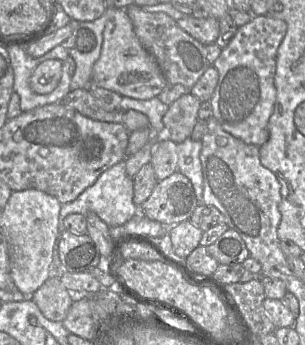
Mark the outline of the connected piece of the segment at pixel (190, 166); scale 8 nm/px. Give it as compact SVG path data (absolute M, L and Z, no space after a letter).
M190 137L177 144L178 170L186 176L193 185L195 196L203 203L203 173L200 161L202 141L194 141Z

